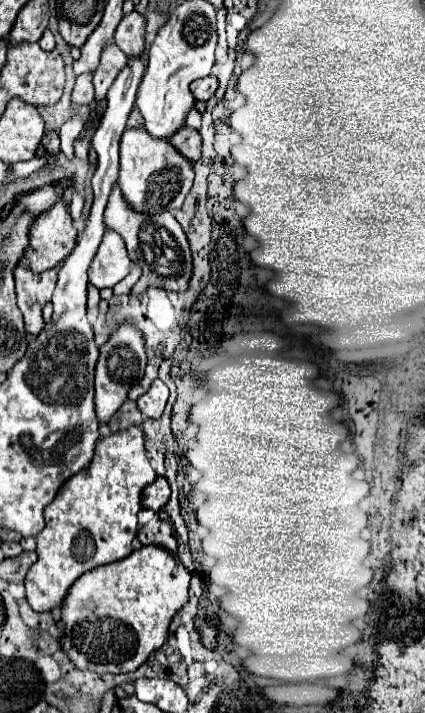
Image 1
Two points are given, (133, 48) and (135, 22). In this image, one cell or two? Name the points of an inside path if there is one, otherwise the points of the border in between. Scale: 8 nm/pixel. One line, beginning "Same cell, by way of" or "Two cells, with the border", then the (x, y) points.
Same cell, by way of (136, 35)

